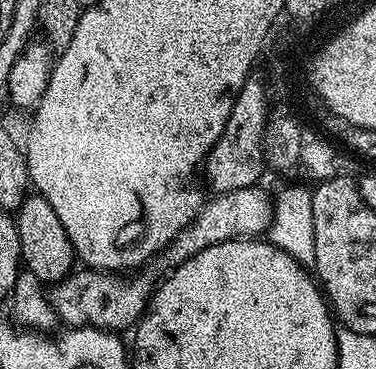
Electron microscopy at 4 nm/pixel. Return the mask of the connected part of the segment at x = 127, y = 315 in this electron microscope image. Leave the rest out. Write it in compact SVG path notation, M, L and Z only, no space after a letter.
M79 268L58 284L52 285L49 297L51 306L58 315L58 321L68 327L95 326L99 330L123 332L126 326L134 327L143 317L152 293L152 287L147 287L147 278L143 272L128 276L123 272Z

